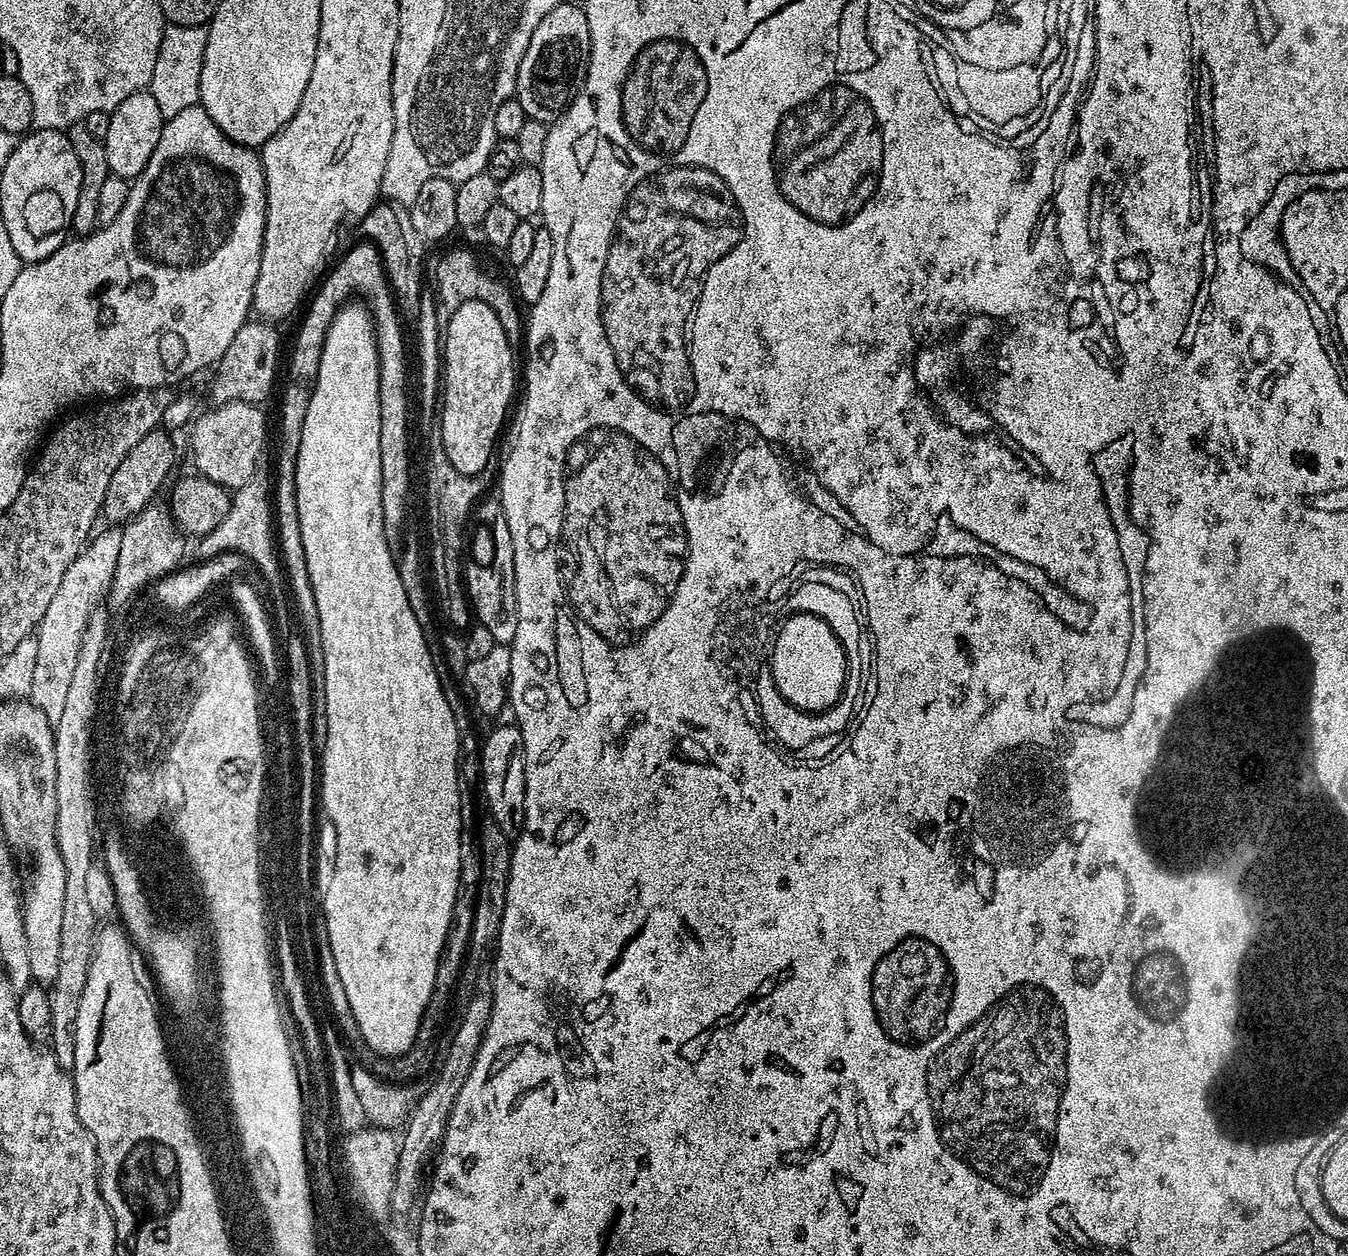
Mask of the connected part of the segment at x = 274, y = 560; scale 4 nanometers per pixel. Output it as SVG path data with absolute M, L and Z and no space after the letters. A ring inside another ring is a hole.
M264 466L257 467L255 474L252 475L250 478L250 482L246 482L245 484L242 485L241 488L235 489L231 493L230 496L230 503L228 505L228 509L226 510L226 518L222 518L222 522L218 526L214 526L214 530L210 530L209 532L206 533L205 536L199 537L198 543L200 544L196 548L196 552L198 557L200 558L220 558L223 557L225 554L230 554L226 552L237 552L238 555L240 556L245 556L246 559L249 560L250 563L253 564L254 567L257 568L258 571L261 572L262 575L265 576L266 579L268 580L276 580L279 578L281 579L282 576L282 561L278 555L278 545L276 542L276 537L274 535L274 504L273 504L273 496L274 496L274 484L273 481L270 479L270 472L267 472L266 469L264 469Z

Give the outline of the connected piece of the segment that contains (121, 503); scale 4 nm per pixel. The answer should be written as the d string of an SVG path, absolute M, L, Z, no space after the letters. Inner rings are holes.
M157 430L146 434L144 438L122 459L112 474L110 486L106 486L106 498L102 509L103 519L120 526L139 515L144 508L151 505L164 479L172 472L176 464L176 444L167 431Z

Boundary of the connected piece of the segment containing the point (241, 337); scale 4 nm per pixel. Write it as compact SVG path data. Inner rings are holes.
M260 318L249 319L242 325L234 342L226 346L220 363L215 365L216 377L212 380L213 405L226 404L230 400L241 400L247 404L263 405L264 399L272 392L276 384L276 363L280 360L280 336L276 333L277 325Z

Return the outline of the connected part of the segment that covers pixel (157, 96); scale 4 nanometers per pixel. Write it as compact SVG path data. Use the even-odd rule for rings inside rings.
M168 24L162 34L162 46L158 46L158 62L154 62L154 74L150 91L165 120L182 114L190 106L200 104L200 83L202 82L202 62L206 54L208 29L198 26L178 26Z

